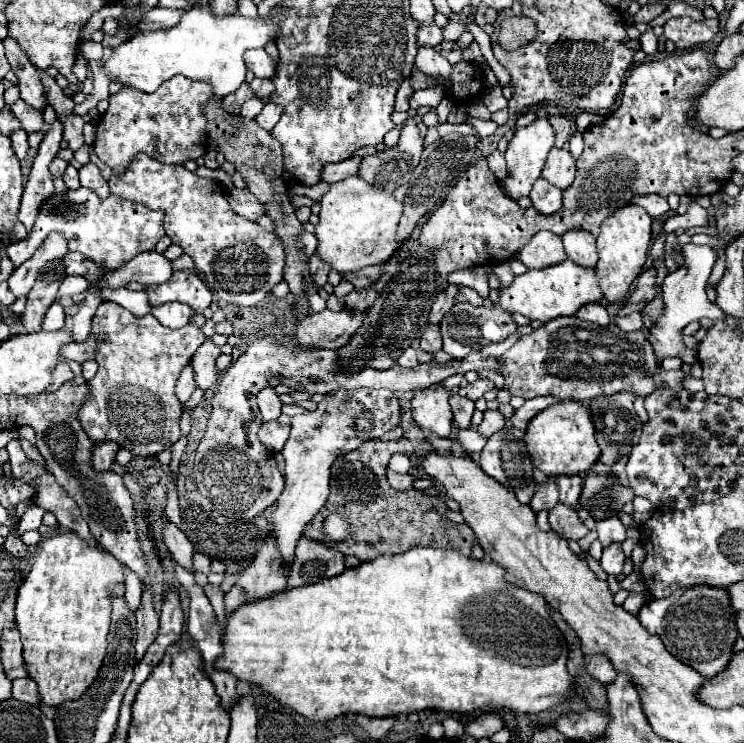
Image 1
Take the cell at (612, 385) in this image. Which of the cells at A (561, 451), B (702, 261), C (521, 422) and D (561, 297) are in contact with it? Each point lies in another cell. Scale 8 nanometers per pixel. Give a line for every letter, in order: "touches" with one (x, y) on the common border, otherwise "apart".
A: touches (574, 399)
B: touches (653, 352)
C: touches (545, 395)
D: touches (558, 317)

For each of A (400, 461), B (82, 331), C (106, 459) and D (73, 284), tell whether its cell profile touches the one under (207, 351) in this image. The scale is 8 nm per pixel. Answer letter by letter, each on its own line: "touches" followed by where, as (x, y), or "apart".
A: apart
B: apart
C: apart
D: apart

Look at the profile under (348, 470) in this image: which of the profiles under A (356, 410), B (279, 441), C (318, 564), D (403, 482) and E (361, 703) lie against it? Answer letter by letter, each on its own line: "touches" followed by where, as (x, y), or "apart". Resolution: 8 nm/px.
A: touches (331, 475)
B: apart
C: touches (324, 544)
D: touches (399, 489)
E: touches (416, 546)

